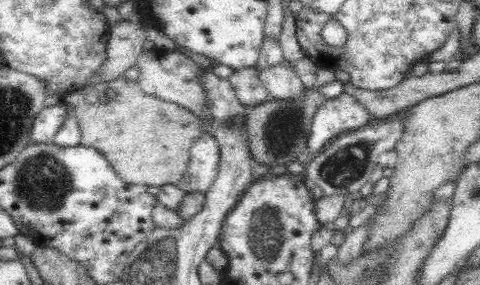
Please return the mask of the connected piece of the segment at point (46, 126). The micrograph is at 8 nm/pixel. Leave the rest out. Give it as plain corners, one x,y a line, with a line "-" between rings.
62,101
56,105
44,106
32,121
29,141
32,143
52,143
53,137
60,129
64,119
66,119
66,110

